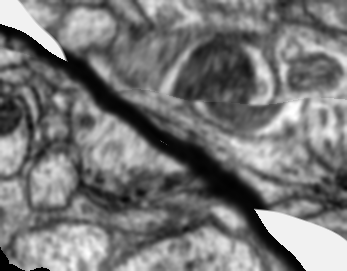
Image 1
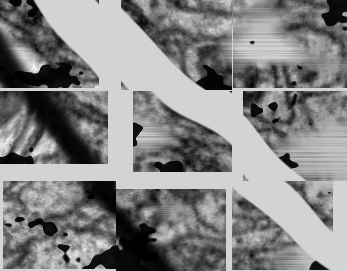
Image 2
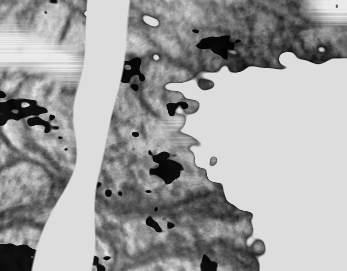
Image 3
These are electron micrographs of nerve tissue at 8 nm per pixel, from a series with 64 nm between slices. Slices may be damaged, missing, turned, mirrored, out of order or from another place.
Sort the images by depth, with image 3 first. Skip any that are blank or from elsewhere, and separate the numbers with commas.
3, 2, 1

